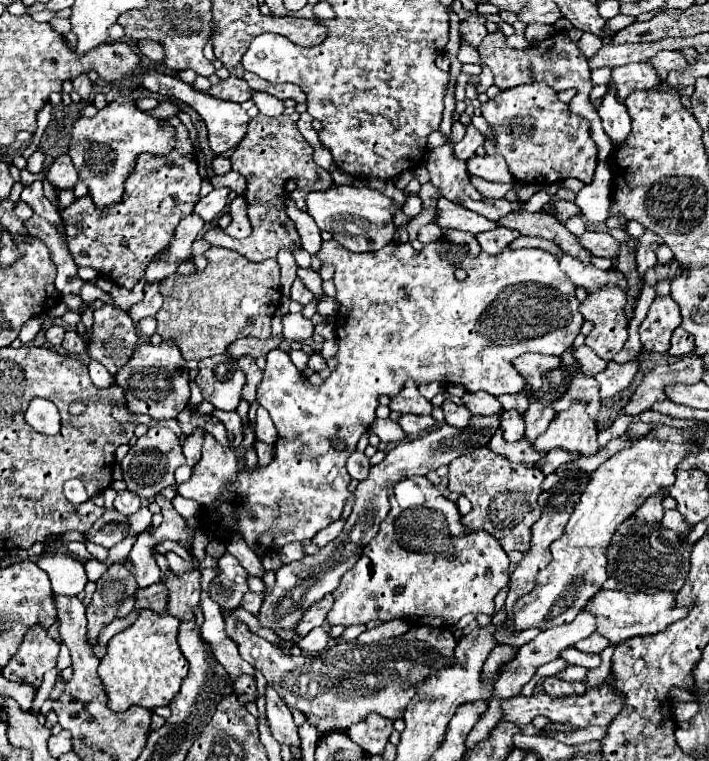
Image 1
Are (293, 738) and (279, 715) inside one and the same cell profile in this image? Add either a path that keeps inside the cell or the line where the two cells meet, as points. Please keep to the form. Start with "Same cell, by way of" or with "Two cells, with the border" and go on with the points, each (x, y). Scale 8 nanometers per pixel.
Same cell, by way of (289, 727)

